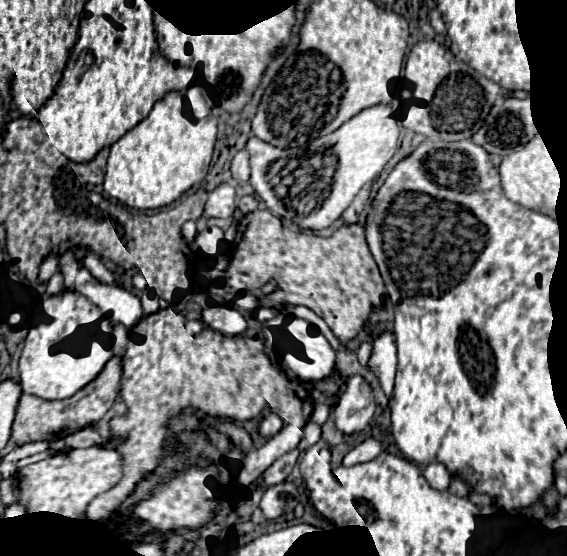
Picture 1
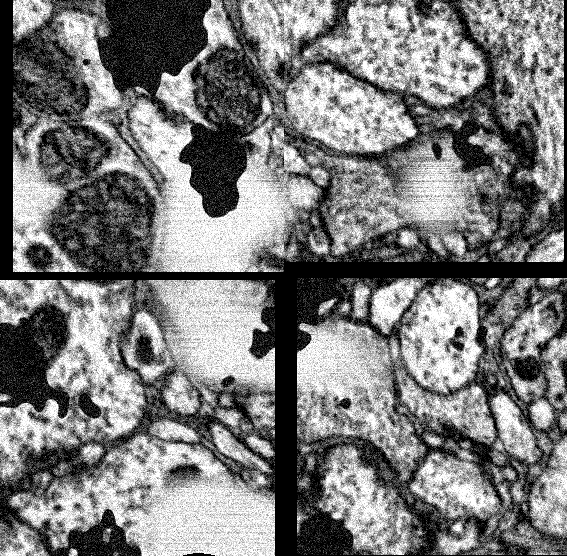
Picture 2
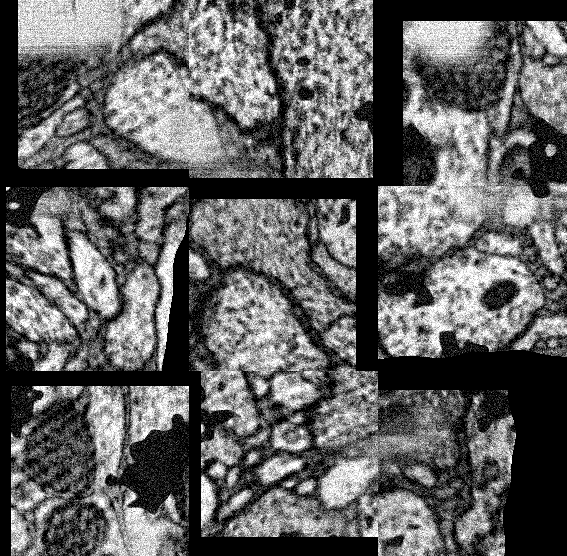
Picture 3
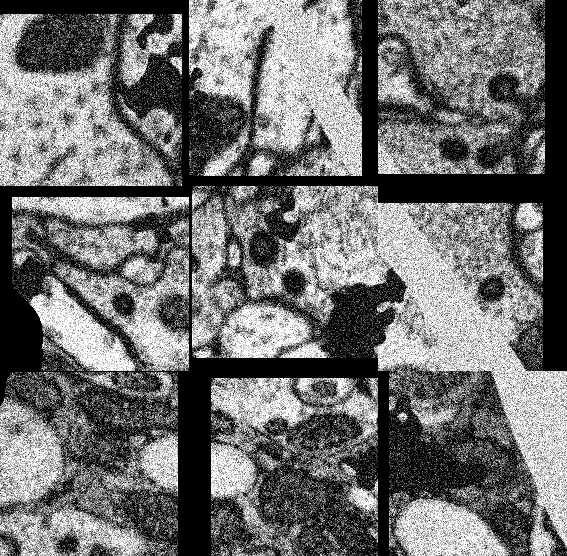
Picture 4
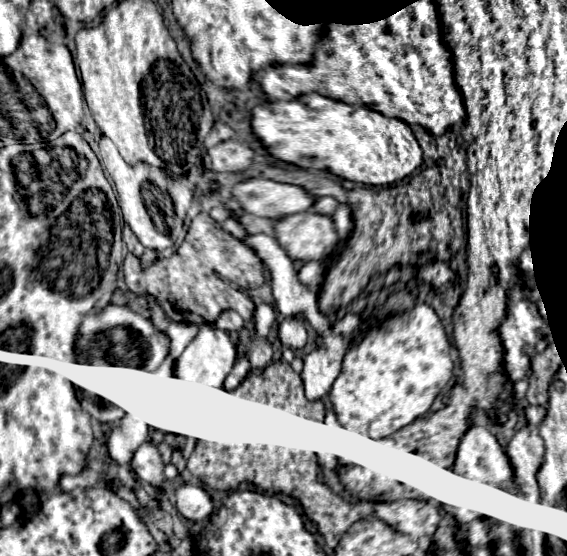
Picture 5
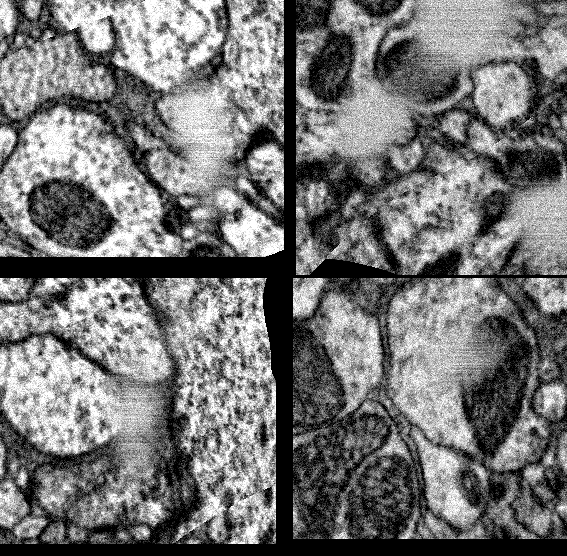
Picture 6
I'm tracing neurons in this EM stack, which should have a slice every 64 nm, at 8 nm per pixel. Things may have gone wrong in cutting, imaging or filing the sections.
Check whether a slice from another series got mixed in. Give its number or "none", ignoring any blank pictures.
4

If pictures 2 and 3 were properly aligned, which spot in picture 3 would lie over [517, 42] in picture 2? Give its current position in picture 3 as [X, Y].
[318, 84]

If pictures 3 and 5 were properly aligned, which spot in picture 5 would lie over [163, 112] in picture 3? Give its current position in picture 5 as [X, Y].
[345, 143]

